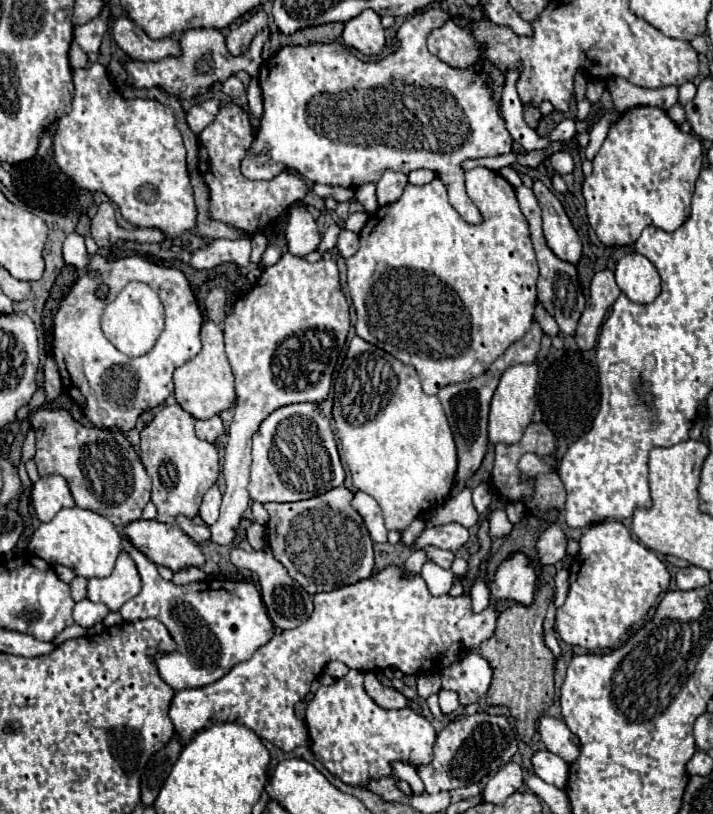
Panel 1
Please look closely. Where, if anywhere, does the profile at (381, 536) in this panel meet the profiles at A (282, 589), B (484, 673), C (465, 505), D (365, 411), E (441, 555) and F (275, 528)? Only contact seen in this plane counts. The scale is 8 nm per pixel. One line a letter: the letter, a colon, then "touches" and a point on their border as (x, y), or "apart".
A: apart
B: apart
C: apart
D: touches (377, 505)
E: apart
F: touches (361, 517)

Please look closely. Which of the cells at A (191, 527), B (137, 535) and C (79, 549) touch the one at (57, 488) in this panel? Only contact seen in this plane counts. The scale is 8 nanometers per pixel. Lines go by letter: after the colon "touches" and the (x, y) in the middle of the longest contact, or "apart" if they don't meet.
A: apart
B: apart
C: touches (57, 513)

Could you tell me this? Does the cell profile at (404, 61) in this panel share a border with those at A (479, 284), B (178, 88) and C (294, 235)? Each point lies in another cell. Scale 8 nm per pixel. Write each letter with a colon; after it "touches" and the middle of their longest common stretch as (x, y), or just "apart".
A: touches (469, 199)
B: touches (259, 68)
C: apart

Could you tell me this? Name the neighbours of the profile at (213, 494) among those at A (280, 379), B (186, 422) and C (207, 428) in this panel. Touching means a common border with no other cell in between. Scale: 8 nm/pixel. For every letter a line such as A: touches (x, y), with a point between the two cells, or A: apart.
A: touches (219, 508)
B: touches (204, 495)
C: apart

